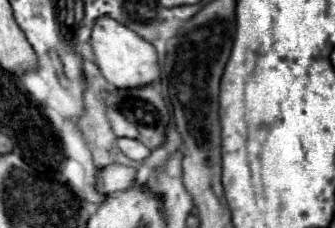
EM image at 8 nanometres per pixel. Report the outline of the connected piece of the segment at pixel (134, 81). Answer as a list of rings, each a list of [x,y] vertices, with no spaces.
[[[110,17],[98,19],[92,29],[90,43],[102,75],[114,87],[136,89],[160,81],[160,65],[158,65],[156,49],[150,43],[146,43],[140,35],[134,35],[134,31],[130,31],[128,27],[122,27],[122,23],[114,23],[114,19]]]

